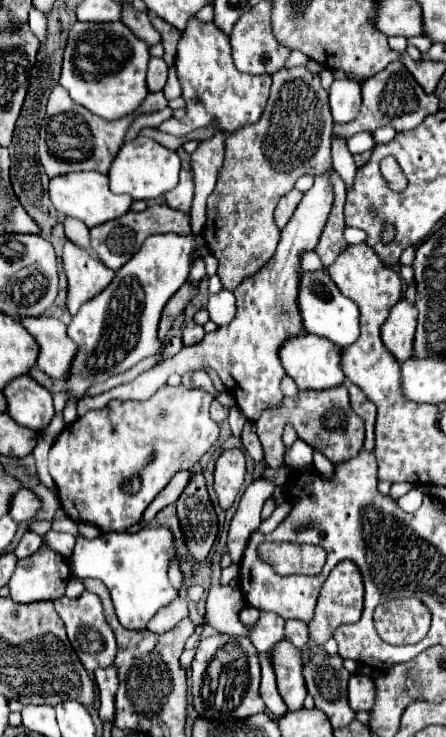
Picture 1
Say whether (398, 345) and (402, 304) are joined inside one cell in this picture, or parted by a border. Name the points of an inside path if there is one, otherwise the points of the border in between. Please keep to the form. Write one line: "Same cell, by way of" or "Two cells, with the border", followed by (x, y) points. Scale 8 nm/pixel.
Same cell, by way of (400, 325)

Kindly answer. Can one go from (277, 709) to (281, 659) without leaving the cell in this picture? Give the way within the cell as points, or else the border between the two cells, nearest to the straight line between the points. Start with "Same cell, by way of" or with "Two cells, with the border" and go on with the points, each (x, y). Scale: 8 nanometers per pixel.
Two cells, with the border (267, 653), (276, 677), (278, 692), (280, 693), (280, 696), (282, 697), (284, 704), (286, 704), (286, 706), (288, 707), (288, 711)

